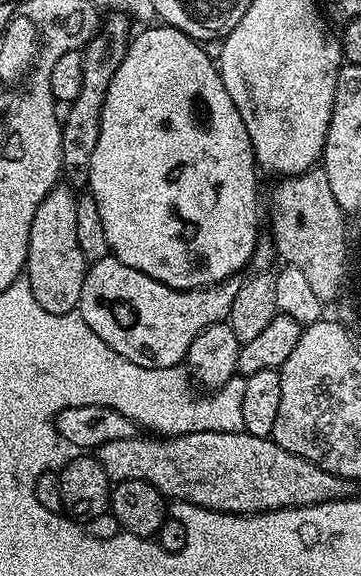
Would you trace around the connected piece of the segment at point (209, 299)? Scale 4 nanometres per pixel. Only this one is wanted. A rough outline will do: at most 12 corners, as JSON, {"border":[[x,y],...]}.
{"border":[[113,256],[77,313],[144,368],[183,361],[243,279],[177,290]]}

